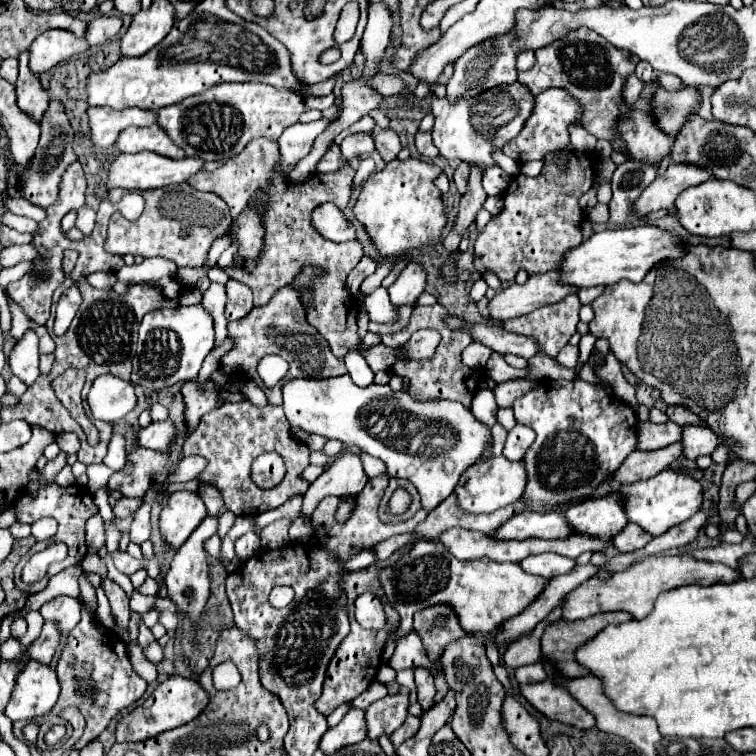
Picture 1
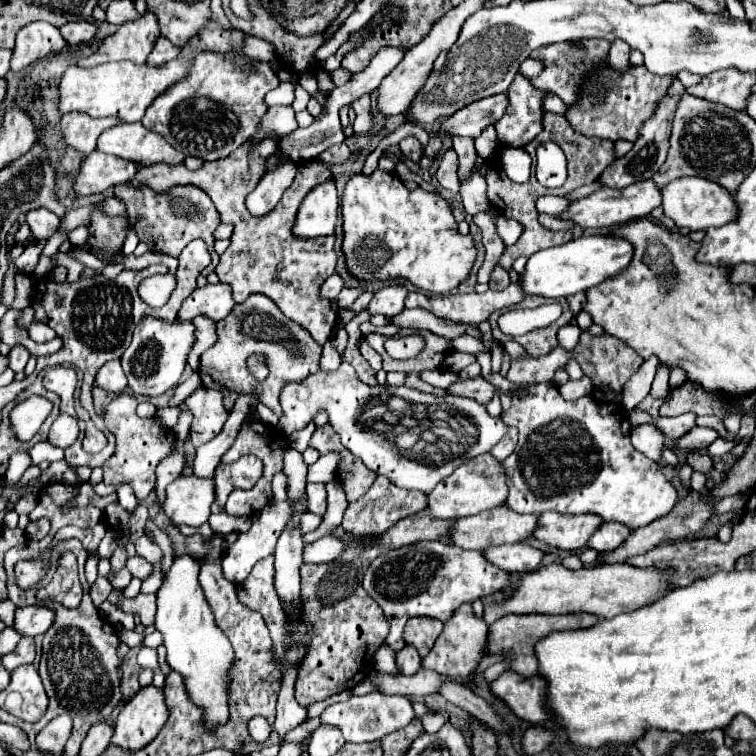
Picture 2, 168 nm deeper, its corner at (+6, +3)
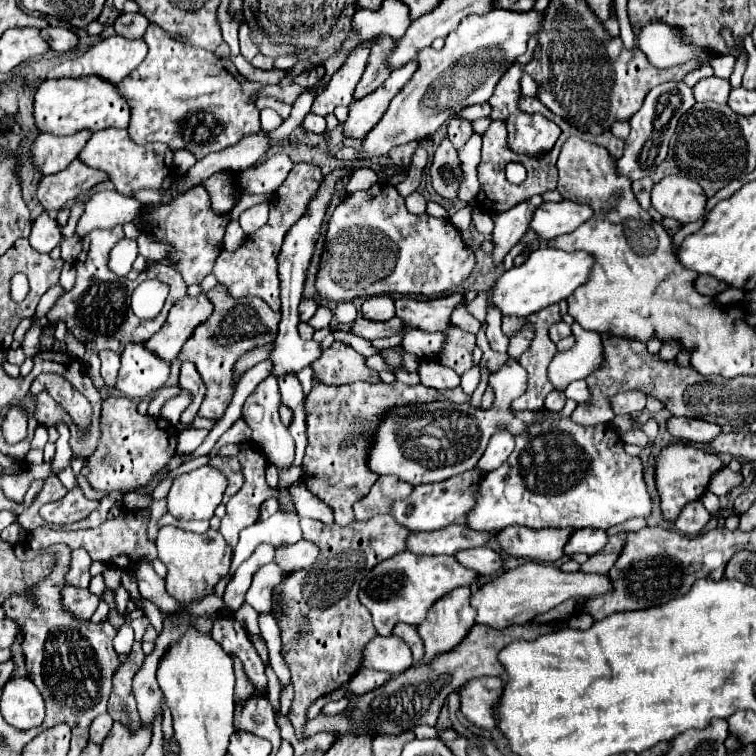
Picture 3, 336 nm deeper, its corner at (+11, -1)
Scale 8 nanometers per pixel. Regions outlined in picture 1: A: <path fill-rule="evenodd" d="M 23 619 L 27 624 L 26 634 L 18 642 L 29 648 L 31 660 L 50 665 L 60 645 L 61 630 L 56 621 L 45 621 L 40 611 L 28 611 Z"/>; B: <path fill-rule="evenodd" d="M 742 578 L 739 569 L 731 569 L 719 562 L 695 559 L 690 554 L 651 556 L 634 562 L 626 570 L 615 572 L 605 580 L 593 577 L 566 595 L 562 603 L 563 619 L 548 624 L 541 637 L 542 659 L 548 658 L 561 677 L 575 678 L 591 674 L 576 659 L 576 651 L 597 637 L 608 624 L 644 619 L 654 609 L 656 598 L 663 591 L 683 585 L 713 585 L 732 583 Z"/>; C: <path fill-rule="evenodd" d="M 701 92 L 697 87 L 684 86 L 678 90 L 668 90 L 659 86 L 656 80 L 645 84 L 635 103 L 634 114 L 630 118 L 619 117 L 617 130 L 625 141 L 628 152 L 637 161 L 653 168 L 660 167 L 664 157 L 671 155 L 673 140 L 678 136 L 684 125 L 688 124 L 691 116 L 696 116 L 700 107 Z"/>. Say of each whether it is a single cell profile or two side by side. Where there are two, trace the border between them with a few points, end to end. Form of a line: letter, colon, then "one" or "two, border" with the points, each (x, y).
A: two, border (45, 621), (41, 626), (38, 636), (27, 646)
B: two, border (634, 617), (626, 610), (614, 610), (600, 611), (586, 618), (576, 620), (563, 619)
C: two, border (659, 86), (655, 89), (648, 102), (648, 117), (661, 132), (665, 132), (673, 139)

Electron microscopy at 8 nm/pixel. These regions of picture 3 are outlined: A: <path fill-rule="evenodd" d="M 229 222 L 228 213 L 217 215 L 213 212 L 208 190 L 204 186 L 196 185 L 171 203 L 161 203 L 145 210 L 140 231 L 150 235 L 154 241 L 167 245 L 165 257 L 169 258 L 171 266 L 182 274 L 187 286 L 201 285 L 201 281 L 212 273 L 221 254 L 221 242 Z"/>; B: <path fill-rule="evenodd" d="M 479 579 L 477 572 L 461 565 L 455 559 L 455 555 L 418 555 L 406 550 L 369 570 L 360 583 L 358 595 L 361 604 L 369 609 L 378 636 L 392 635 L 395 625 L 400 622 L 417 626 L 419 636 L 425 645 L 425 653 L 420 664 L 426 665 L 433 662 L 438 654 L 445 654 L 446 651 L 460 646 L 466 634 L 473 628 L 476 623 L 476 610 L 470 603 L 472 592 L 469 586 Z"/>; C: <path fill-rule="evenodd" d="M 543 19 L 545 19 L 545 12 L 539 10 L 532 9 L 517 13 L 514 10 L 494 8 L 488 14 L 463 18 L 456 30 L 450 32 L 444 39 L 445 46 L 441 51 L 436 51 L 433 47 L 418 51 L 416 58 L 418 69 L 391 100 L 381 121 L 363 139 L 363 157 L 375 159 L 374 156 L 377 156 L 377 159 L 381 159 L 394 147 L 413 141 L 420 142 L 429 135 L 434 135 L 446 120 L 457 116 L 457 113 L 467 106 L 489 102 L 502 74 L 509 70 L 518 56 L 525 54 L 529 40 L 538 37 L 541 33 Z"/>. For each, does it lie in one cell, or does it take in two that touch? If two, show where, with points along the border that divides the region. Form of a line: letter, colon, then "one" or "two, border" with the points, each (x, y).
A: one
B: two, border (468, 587), (459, 586), (443, 597), (440, 597), (417, 626)
C: one

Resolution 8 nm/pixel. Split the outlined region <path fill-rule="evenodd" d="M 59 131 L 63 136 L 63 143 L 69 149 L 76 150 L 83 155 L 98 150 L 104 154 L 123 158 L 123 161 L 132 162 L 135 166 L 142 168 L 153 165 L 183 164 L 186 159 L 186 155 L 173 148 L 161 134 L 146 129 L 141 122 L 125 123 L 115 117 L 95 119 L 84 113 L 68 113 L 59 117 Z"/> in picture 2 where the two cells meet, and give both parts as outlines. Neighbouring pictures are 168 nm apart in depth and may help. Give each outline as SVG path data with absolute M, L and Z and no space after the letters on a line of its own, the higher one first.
M68 113L59 117L59 131L69 149L88 155L96 150L98 137L104 130L119 124L119 118L91 118L84 113Z
M119 122L104 130L96 150L142 168L153 165L183 164L186 155L166 142L161 134L146 129L141 122Z

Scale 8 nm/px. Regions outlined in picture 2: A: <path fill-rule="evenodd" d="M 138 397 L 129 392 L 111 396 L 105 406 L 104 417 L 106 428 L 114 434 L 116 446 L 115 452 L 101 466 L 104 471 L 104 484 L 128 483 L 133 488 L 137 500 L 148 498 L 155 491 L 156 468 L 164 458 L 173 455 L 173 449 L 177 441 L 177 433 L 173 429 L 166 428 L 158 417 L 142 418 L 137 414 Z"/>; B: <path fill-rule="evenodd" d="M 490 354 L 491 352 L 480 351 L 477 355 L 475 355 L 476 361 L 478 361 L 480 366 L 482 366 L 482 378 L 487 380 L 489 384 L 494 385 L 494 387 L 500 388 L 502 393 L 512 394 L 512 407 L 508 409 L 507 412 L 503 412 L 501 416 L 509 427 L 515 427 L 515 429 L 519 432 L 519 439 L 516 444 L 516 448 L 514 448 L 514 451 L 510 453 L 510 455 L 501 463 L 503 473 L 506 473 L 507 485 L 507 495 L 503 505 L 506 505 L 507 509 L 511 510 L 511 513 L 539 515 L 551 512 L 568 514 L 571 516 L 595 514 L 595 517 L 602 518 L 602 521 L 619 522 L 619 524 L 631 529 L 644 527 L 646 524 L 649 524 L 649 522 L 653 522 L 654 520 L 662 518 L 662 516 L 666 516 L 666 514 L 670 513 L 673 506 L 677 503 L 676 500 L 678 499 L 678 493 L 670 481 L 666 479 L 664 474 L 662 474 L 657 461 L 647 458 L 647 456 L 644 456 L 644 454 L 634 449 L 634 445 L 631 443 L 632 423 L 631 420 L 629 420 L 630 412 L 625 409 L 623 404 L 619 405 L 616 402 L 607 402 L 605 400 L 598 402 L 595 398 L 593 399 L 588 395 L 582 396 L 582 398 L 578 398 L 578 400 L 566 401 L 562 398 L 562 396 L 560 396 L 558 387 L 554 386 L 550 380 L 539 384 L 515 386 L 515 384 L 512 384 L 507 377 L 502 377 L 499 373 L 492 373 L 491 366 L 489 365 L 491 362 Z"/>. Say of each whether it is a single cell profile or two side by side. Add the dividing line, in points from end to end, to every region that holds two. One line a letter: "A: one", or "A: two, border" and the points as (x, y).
A: one
B: one

